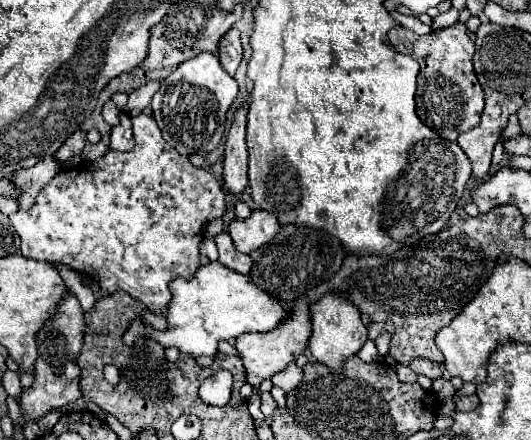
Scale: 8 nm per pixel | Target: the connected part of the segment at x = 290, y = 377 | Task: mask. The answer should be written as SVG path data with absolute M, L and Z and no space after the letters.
M289 364L289 368L275 374L271 378L271 382L273 382L273 386L281 388L283 392L293 392L301 384L301 378L303 378L303 370L297 364Z

